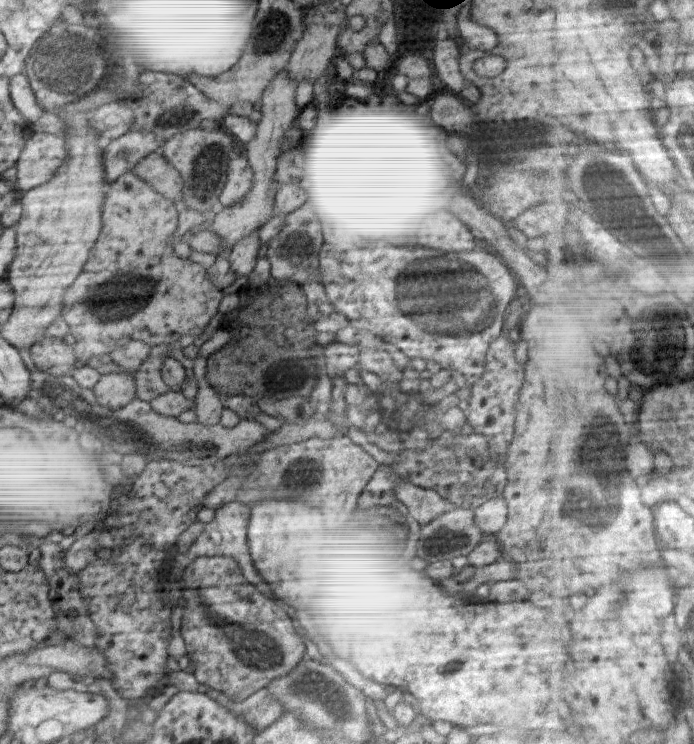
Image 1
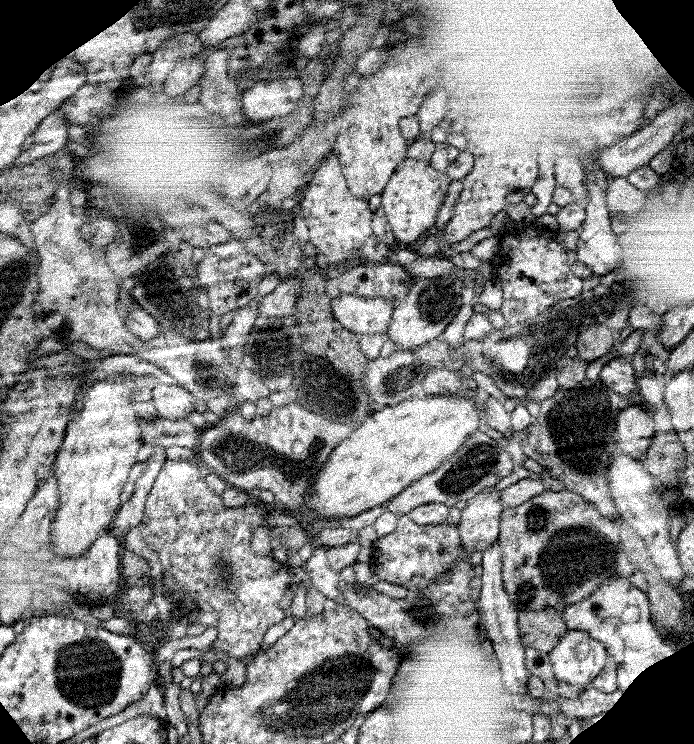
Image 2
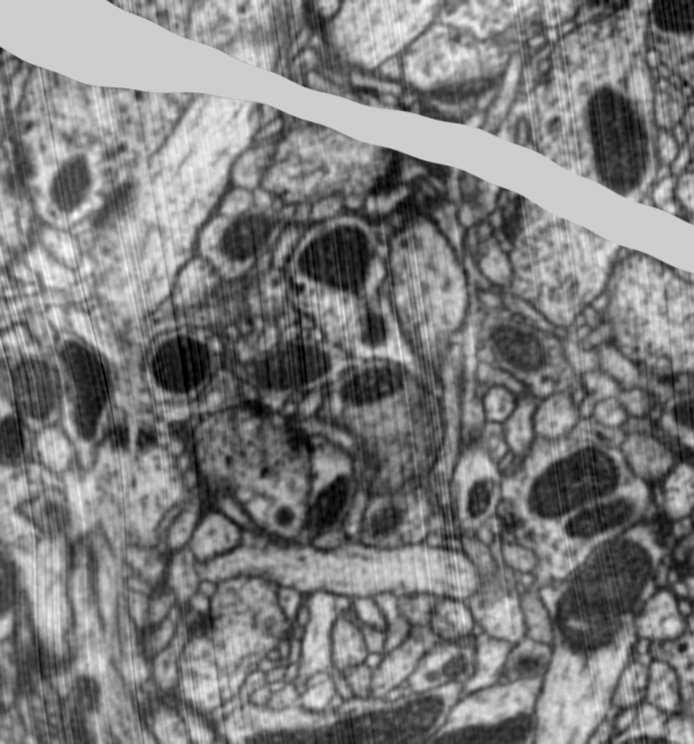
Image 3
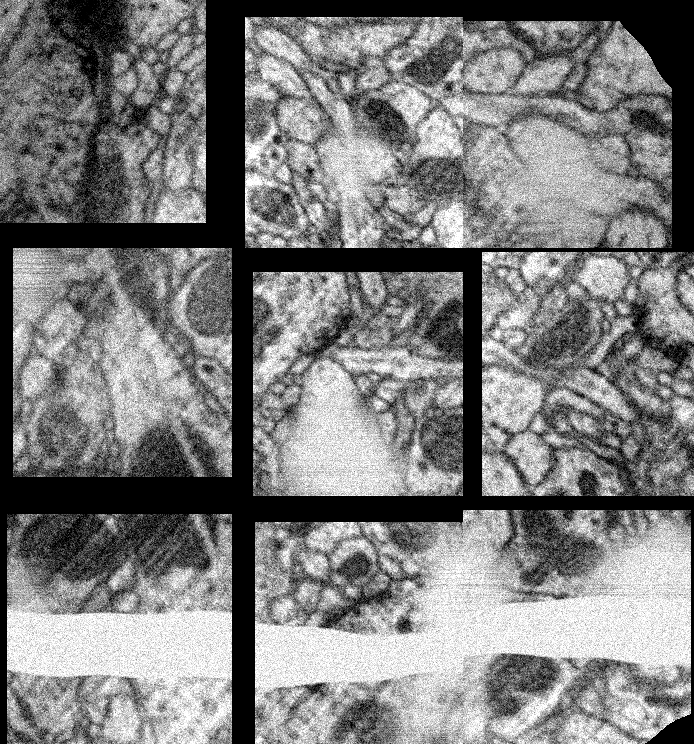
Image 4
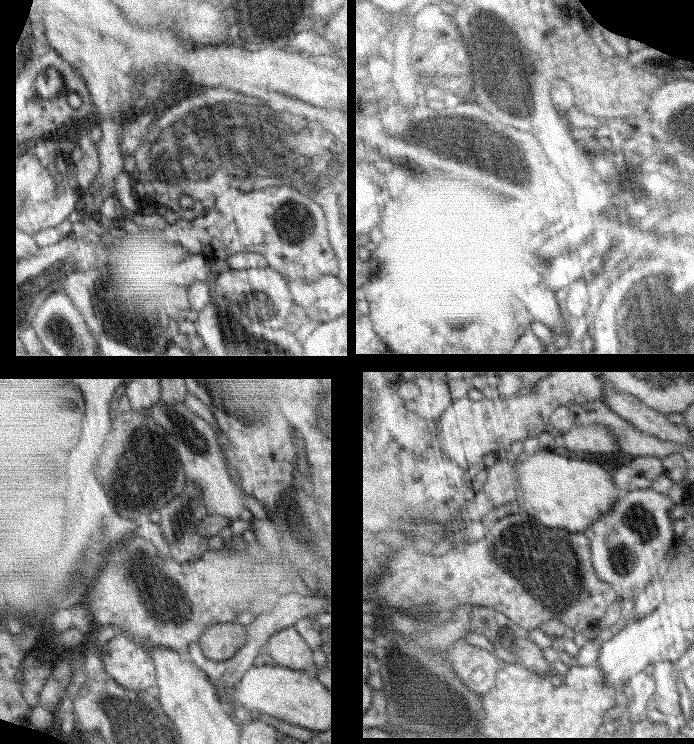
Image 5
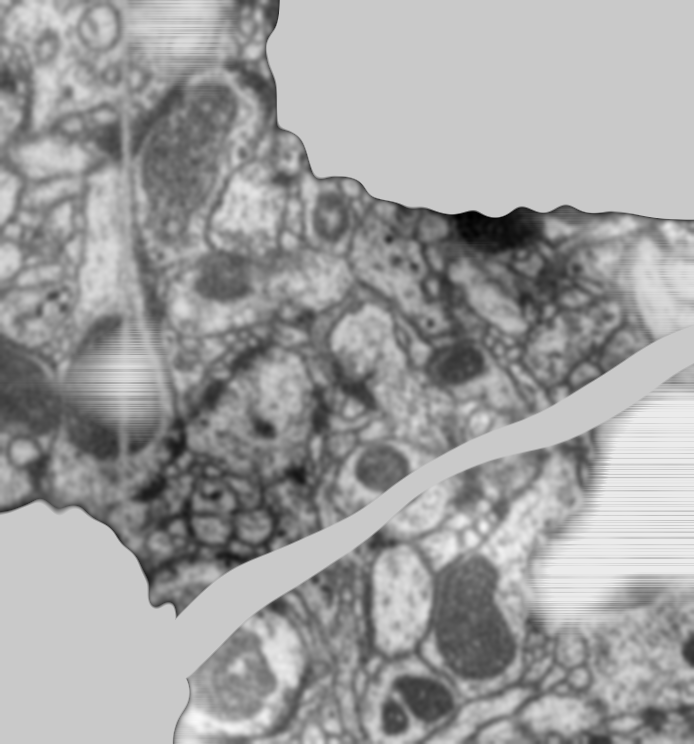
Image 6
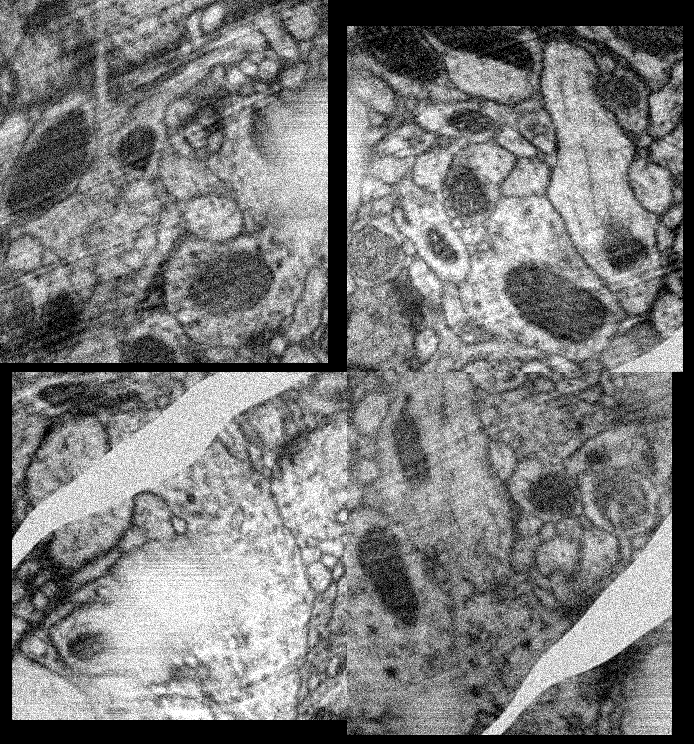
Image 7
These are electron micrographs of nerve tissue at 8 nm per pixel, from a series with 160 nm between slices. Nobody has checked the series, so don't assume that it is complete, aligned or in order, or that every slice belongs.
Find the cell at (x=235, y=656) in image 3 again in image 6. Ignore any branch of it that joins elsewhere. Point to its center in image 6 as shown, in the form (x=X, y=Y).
(x=327, y=219)

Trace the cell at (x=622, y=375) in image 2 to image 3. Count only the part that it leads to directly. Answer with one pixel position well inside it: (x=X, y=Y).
(x=450, y=619)

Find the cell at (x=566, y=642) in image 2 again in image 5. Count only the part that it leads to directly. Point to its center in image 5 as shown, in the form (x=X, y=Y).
(x=130, y=664)

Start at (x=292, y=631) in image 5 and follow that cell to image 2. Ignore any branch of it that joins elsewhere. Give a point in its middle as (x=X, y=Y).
(x=477, y=527)

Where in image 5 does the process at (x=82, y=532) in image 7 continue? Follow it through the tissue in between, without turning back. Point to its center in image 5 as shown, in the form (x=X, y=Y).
(x=565, y=494)

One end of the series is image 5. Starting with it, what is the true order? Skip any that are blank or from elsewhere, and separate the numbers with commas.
5, 6, 4, 1, 7, 3, 2

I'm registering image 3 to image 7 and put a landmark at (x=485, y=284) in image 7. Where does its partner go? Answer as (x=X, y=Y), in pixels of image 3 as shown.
(x=506, y=491)

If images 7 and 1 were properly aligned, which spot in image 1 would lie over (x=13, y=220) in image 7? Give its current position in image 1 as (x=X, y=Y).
(x=646, y=248)

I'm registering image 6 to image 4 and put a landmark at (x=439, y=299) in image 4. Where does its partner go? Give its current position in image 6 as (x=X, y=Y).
(x=435, y=331)

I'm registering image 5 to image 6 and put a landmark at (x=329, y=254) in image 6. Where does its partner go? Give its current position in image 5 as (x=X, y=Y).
(x=267, y=309)

